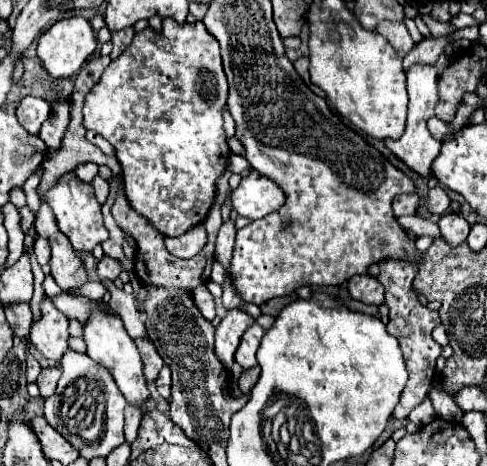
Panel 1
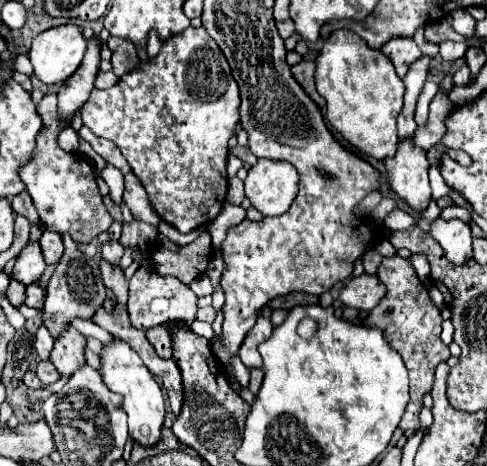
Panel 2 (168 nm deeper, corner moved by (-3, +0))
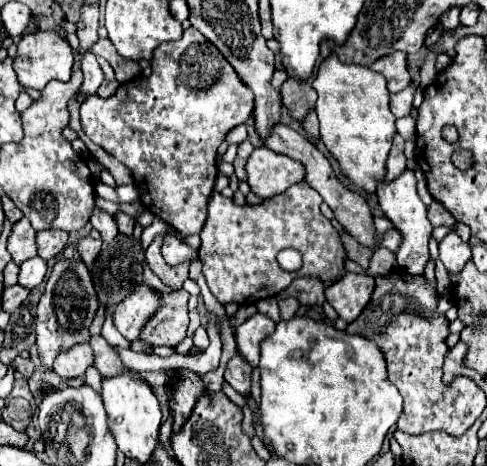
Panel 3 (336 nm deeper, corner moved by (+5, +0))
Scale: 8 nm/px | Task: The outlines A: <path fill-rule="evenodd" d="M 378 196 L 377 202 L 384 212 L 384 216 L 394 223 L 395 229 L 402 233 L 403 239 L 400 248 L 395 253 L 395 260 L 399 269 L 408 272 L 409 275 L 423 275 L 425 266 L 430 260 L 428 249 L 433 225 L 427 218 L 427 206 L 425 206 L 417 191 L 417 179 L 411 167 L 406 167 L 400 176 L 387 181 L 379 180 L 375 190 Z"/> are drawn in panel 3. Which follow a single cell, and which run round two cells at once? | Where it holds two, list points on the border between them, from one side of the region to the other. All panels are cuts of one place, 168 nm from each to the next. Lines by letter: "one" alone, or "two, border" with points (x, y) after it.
A: one

